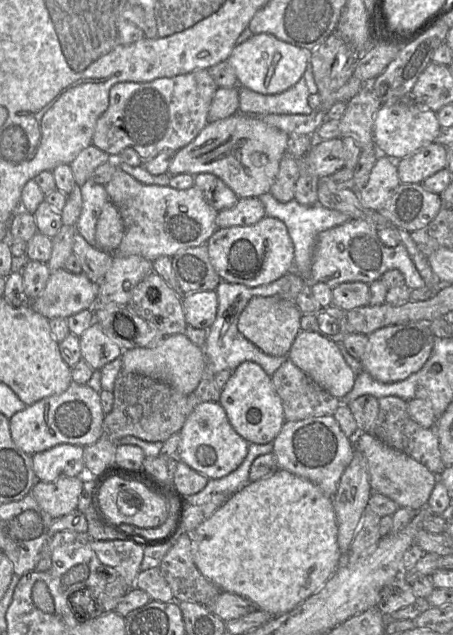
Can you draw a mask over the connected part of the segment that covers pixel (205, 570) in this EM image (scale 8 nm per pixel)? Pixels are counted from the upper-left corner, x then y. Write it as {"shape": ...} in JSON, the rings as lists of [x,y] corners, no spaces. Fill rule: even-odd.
{"shape":[[[280,469],[274,474],[257,481],[248,482],[243,488],[231,495],[210,518],[201,523],[194,532],[192,538],[193,560],[200,573],[210,582],[217,585],[222,591],[230,592],[253,602],[258,610],[278,616],[288,613],[300,605],[303,601],[317,592],[326,581],[336,572],[341,565],[341,552],[337,543],[338,526],[333,508],[332,498],[327,496],[313,482],[295,475],[287,470]]]}

